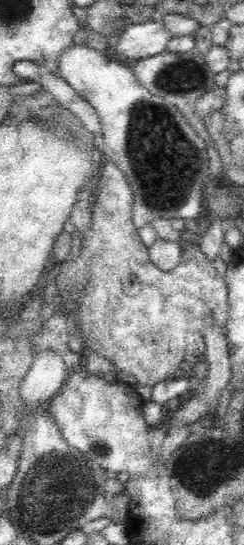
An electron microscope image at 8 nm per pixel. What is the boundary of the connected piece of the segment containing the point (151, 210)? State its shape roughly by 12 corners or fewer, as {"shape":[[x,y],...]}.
{"shape":[[106,51],[57,75],[95,109],[132,222],[199,217],[218,181],[175,105]]}

